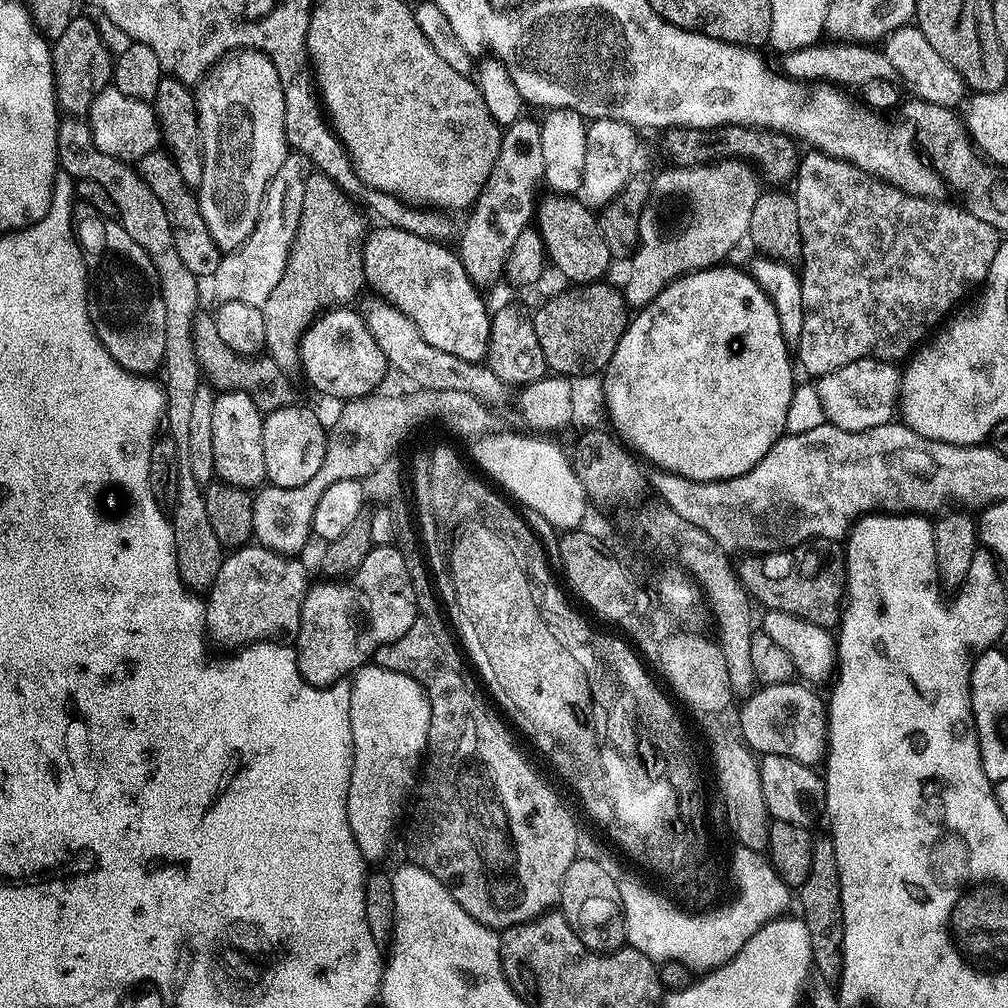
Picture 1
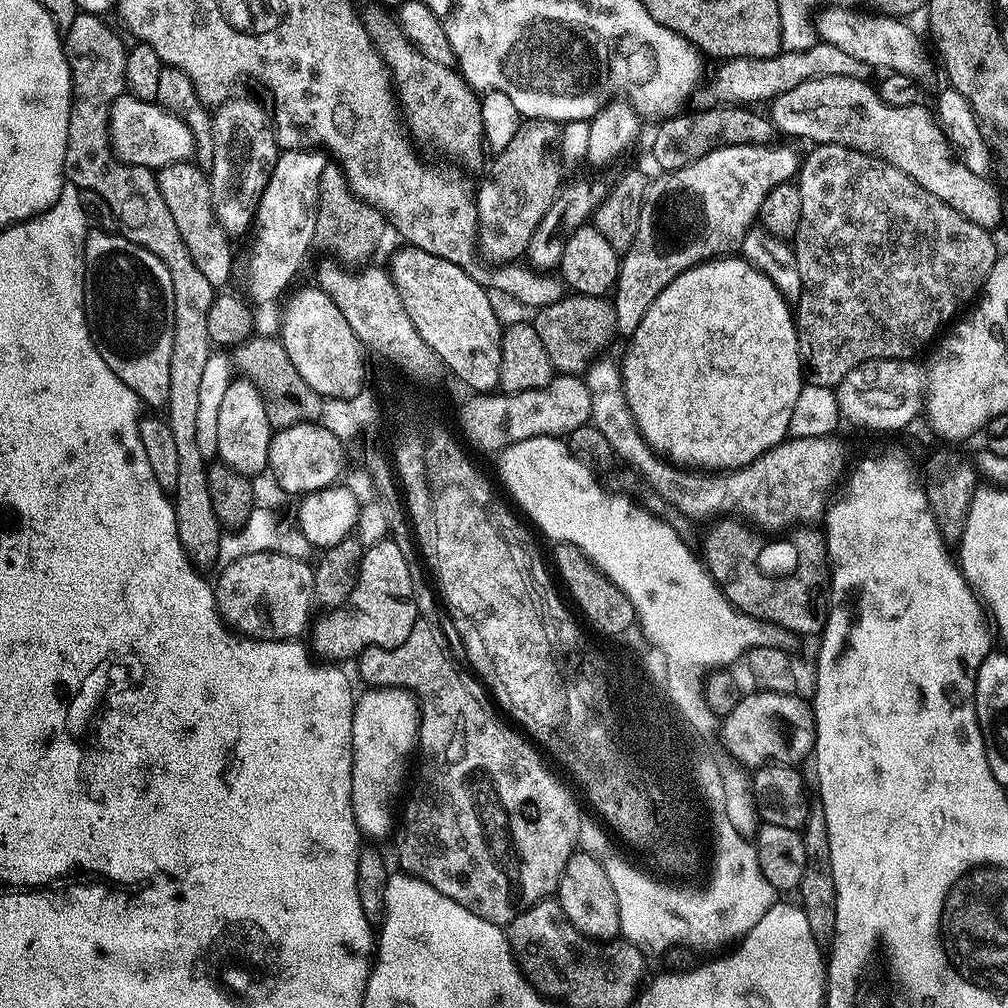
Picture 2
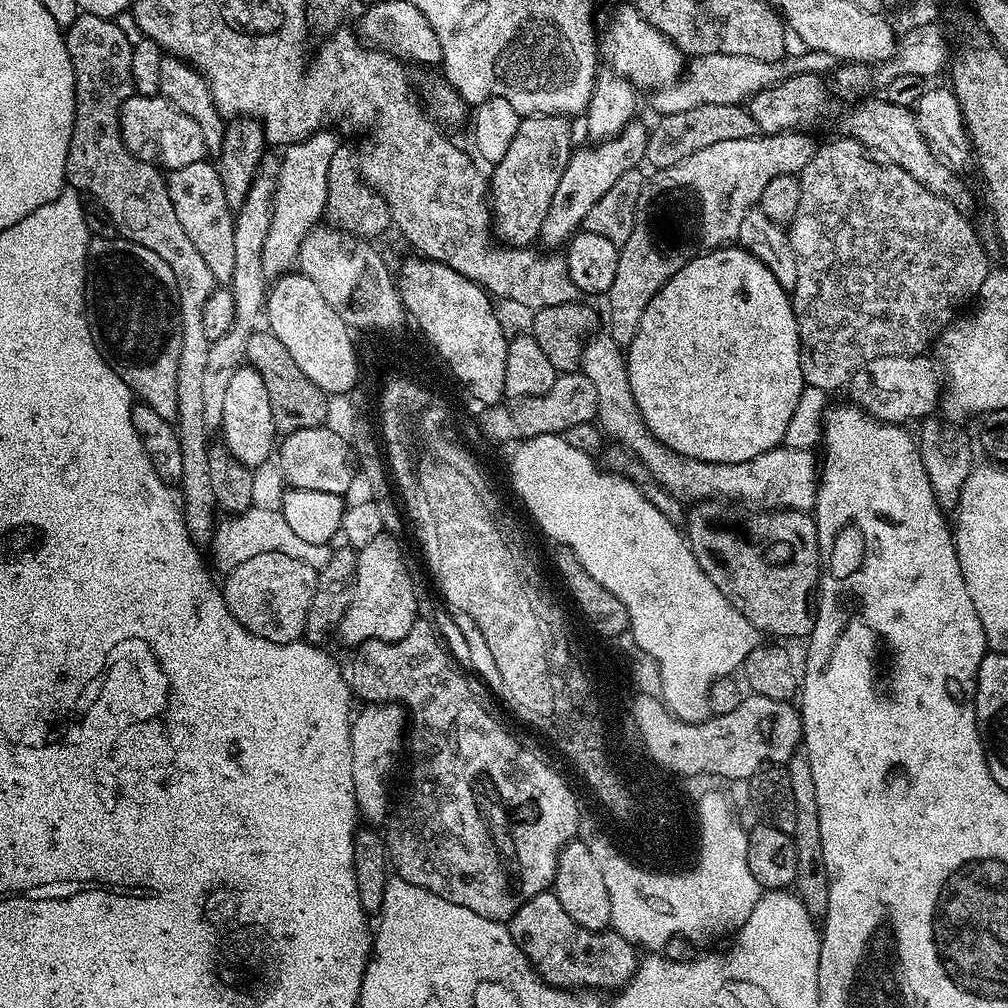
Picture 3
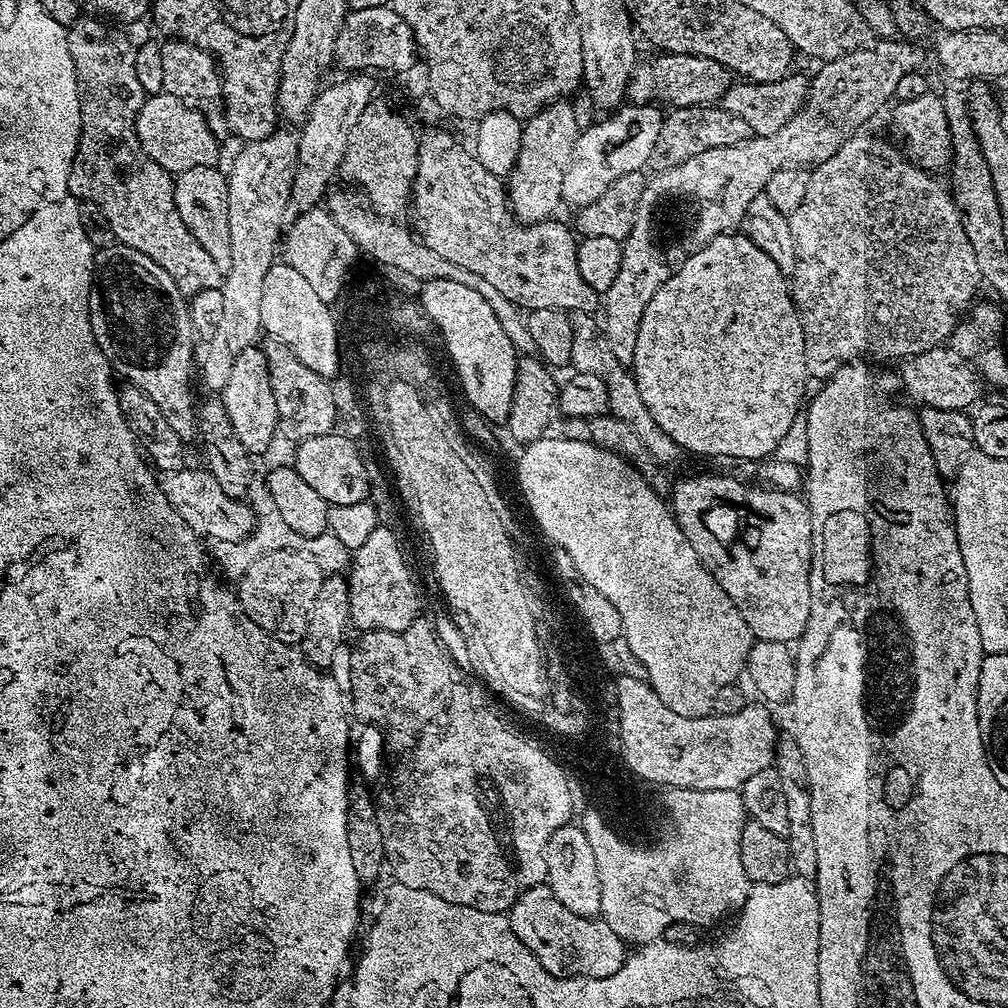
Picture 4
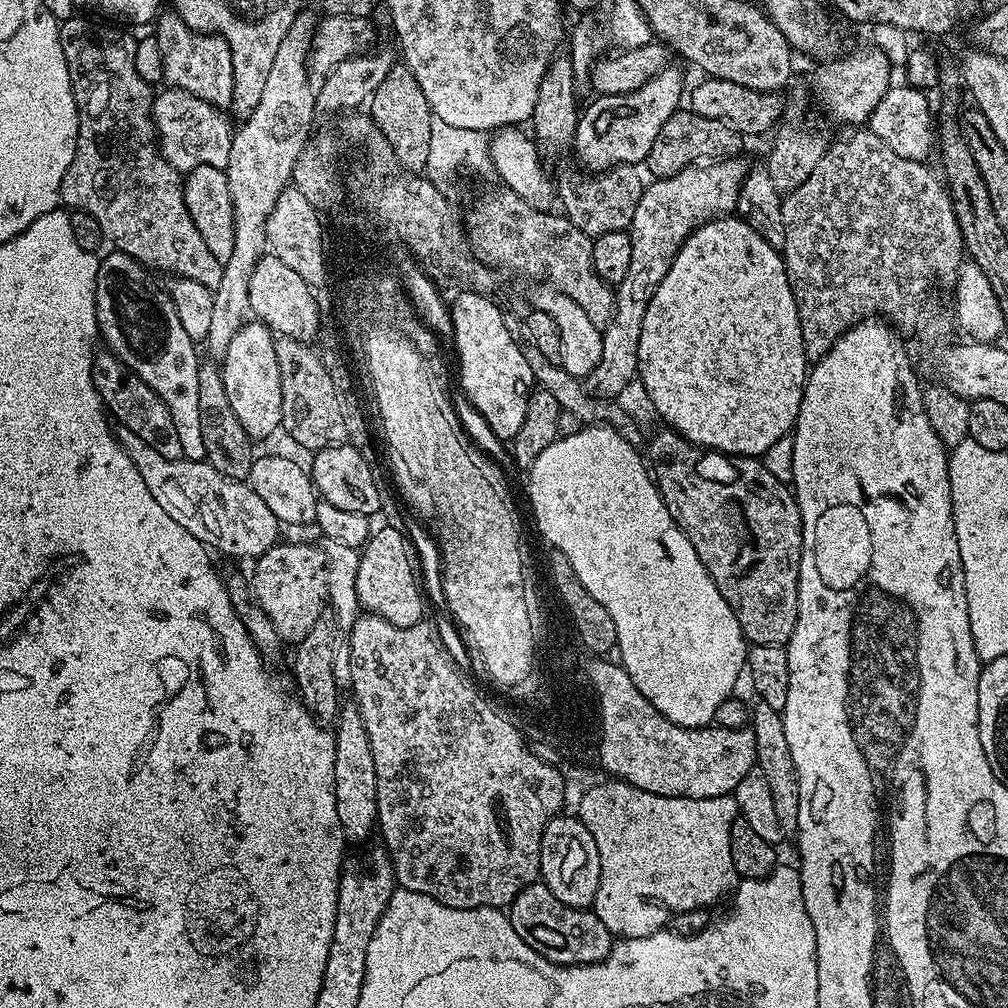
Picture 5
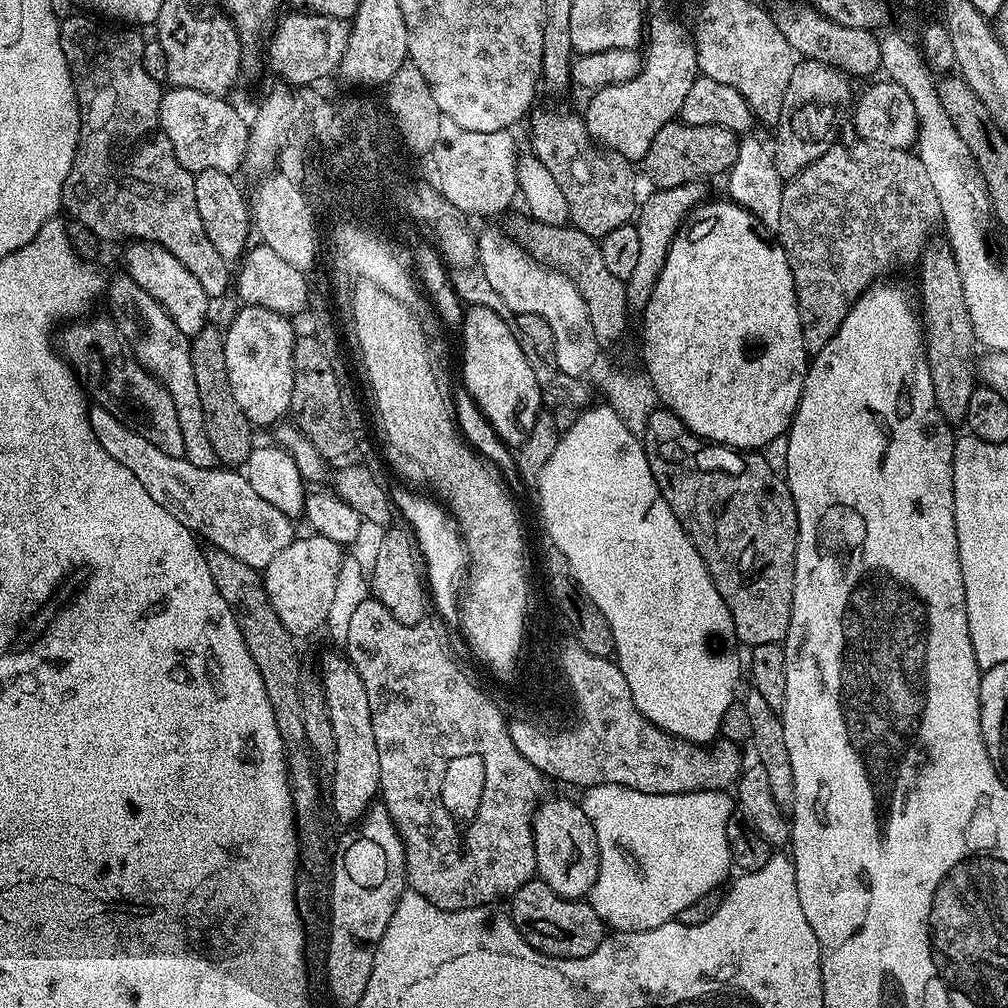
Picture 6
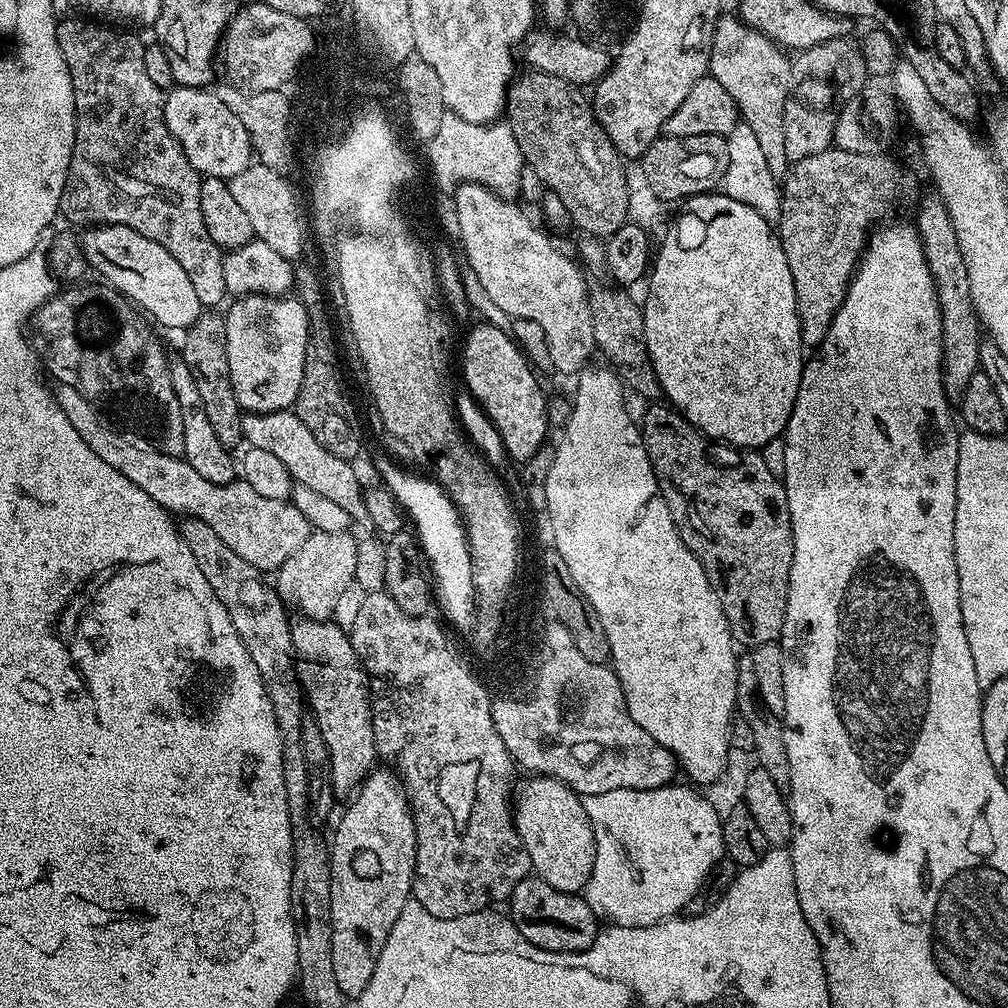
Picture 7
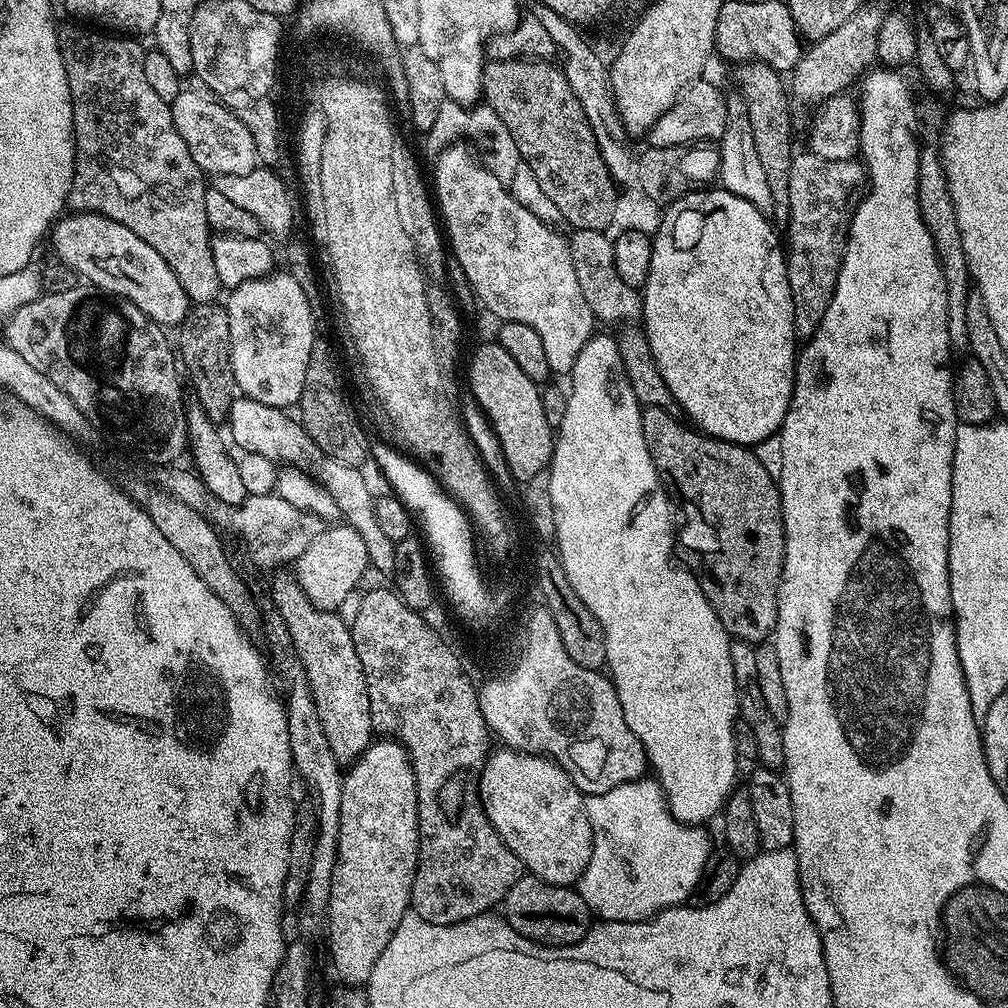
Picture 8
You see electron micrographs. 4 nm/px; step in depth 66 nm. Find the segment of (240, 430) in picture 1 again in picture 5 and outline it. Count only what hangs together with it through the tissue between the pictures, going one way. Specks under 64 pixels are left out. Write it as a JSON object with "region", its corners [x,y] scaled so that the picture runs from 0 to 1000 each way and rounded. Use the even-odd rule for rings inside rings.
{"region":[[[261,319],[242,321],[220,354],[220,368],[224,392],[236,419],[240,419],[240,427],[244,427],[251,438],[259,438],[268,427],[279,422],[280,415],[280,375],[270,326]]]}

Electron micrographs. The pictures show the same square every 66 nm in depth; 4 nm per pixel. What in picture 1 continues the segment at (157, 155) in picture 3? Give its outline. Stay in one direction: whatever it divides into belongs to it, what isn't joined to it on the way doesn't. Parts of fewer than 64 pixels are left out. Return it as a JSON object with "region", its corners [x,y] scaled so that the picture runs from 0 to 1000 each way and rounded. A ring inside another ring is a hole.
{"region":[[[113,85],[103,87],[95,95],[85,118],[97,149],[109,153],[114,159],[138,161],[160,146],[161,128],[155,117],[155,108],[146,99],[125,97],[125,93]]]}

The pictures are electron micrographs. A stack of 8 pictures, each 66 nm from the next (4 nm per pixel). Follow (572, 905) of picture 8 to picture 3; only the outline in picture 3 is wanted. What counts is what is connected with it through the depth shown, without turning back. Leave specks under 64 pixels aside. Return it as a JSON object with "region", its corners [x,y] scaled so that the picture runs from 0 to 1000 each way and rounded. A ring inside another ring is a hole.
{"region":[[[551,884],[536,885],[523,893],[503,914],[503,919],[525,956],[548,980],[607,986],[623,976],[631,965],[631,938],[606,923],[586,925],[573,919],[573,915],[558,903],[558,895],[554,895]]]}

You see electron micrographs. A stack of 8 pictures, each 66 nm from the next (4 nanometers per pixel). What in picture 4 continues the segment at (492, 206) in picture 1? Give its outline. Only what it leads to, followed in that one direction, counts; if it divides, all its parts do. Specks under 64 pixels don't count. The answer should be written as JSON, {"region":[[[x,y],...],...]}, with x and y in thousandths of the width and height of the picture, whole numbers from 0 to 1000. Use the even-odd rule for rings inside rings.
{"region":[[[560,97],[540,104],[519,120],[517,148],[502,176],[504,201],[517,222],[533,222],[553,213],[552,205],[558,202],[558,173],[565,162],[565,153],[575,129],[568,104]]]}

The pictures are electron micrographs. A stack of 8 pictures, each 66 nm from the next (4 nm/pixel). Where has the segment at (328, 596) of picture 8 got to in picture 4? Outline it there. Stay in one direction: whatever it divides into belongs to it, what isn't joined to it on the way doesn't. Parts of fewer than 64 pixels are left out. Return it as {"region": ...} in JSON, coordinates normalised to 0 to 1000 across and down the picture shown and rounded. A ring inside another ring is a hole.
{"region":[[[272,546],[260,550],[248,559],[248,563],[236,575],[232,586],[234,598],[244,613],[276,637],[297,640],[323,569],[305,548],[296,546]]]}

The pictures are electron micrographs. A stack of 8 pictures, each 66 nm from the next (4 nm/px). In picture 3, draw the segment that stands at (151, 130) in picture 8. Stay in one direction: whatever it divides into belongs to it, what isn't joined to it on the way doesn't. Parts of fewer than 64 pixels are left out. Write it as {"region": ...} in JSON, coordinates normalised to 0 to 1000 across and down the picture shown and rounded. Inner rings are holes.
{"region":[[[85,12],[76,15],[74,22],[63,32],[75,82],[75,116],[67,142],[63,174],[70,186],[82,188],[104,205],[112,225],[122,237],[145,244],[145,248],[157,252],[157,256],[161,256],[173,271],[179,323],[173,394],[173,424],[177,444],[181,446],[181,470],[177,483],[183,491],[181,511],[187,532],[191,540],[206,542],[215,524],[216,505],[212,486],[208,486],[208,440],[202,438],[204,426],[200,415],[200,367],[204,363],[208,340],[204,327],[200,327],[200,304],[216,283],[200,252],[196,252],[185,228],[181,228],[177,221],[177,212],[173,212],[173,204],[169,201],[164,172],[123,148],[119,136],[119,107],[133,91],[129,73],[132,41],[127,40],[126,34],[115,23],[114,19]]]}

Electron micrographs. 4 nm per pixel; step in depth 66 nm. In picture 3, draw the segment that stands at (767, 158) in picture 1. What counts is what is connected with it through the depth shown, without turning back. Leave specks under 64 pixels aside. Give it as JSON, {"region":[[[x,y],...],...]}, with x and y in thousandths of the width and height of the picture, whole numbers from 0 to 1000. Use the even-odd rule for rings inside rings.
{"region":[[[734,103],[693,104],[691,108],[656,114],[651,120],[652,123],[646,124],[643,133],[641,156],[642,162],[647,162],[651,169],[673,165],[673,161],[685,157],[685,153],[692,149],[700,149],[700,145],[708,145],[708,141],[728,141],[732,137],[744,137],[752,131],[741,106]]]}

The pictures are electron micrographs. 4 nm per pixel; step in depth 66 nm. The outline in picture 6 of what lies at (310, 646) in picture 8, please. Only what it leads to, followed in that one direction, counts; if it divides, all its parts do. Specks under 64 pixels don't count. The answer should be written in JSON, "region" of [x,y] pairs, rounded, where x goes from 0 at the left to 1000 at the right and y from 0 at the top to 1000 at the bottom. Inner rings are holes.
{"region":[[[328,645],[317,655],[315,672],[321,683],[323,704],[326,705],[328,723],[331,724],[331,764],[327,769],[329,783],[323,790],[329,793],[329,806],[341,819],[352,818],[365,803],[374,797],[377,789],[377,765],[375,764],[375,740],[371,737],[371,720],[367,716],[367,695],[363,692],[363,681],[355,673],[355,665],[346,657],[344,650],[337,645]]]}

